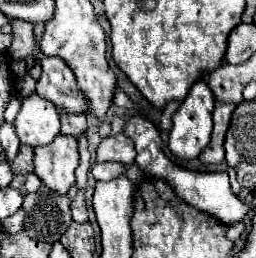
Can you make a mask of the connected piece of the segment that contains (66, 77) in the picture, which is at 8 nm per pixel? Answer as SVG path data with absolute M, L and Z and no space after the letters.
M42 58L42 76L36 82L36 92L54 102L58 112L68 112L68 114L84 114L88 112L86 106L86 94L78 90L74 72L62 58Z

